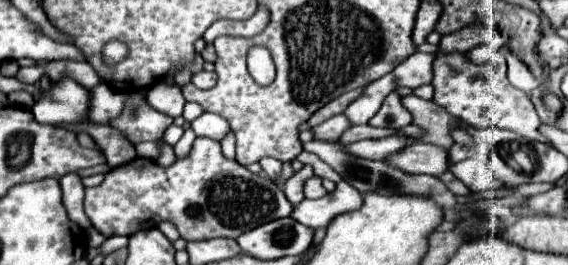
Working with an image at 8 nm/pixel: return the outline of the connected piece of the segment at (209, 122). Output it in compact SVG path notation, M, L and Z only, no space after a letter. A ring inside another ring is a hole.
M202 113L198 119L190 123L190 127L198 137L218 137L218 139L222 139L230 129L228 121L216 113Z

